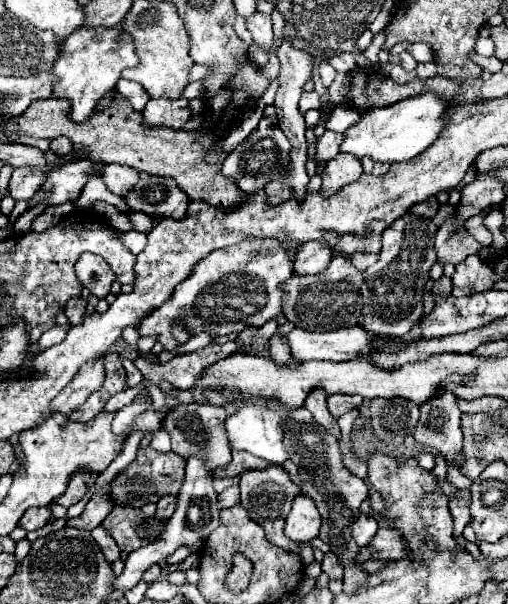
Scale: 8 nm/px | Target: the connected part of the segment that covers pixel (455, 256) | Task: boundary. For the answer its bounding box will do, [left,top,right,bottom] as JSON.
[434,217,482,265]

